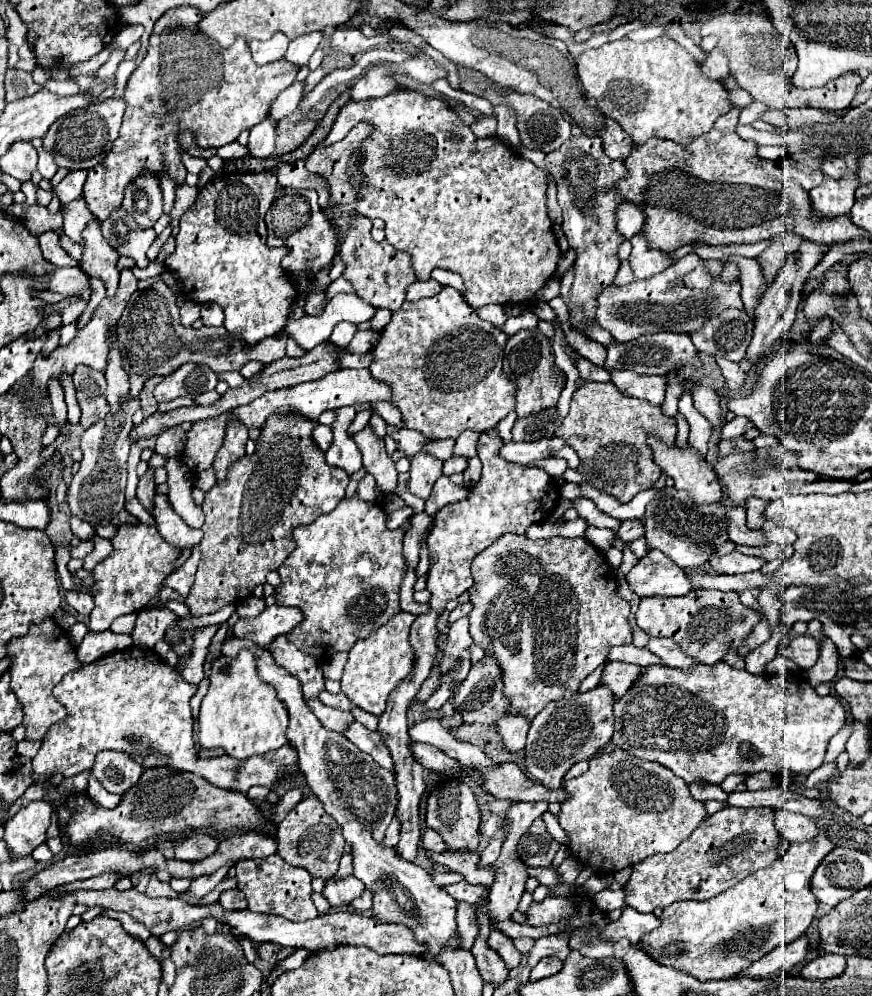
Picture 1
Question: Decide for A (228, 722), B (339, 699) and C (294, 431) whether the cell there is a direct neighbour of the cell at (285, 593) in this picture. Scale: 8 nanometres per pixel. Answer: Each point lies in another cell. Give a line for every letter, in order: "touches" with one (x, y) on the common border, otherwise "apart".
A: apart
B: apart
C: touches (306, 524)

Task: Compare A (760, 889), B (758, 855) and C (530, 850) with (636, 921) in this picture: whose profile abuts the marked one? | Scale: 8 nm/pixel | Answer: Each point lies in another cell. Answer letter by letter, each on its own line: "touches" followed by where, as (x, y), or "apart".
A: touches (648, 932)
B: touches (638, 910)
C: apart

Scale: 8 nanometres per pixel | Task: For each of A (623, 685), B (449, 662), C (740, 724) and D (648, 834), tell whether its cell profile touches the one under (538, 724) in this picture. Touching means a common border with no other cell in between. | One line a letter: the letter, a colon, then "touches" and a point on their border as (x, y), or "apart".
A: touches (609, 689)
B: apart
C: touches (614, 722)
D: touches (599, 751)

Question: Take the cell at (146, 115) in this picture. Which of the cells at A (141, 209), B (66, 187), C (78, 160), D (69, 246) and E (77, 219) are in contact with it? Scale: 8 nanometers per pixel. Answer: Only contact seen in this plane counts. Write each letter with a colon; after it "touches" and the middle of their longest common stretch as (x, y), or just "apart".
A: touches (134, 178)
B: touches (84, 183)
C: touches (116, 138)
D: apart
E: touches (88, 206)

